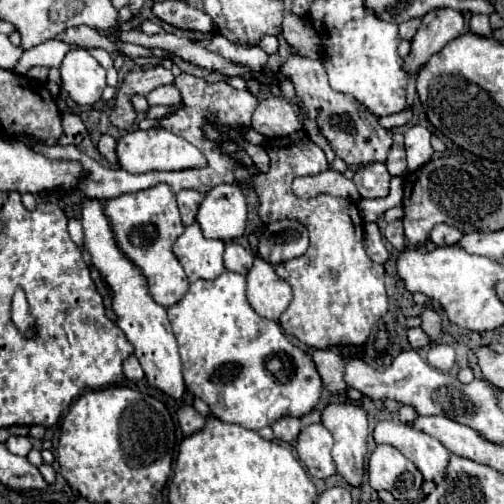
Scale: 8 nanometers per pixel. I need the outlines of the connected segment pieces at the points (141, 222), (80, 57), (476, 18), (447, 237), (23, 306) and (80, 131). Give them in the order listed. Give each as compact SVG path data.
M160 183L136 193L124 193L120 197L104 201L104 213L110 219L114 239L120 251L146 277L152 299L162 307L174 305L188 291L188 279L172 251L174 241L180 237L180 233L184 233L184 225L176 205L176 195L172 193L172 189Z
M74 49L66 53L60 65L60 83L48 81L48 89L54 97L66 91L78 105L94 105L106 87L106 71L86 49Z
M472 15L468 27L470 27L472 33L476 33L476 35L484 35L484 37L490 37L490 35L494 33L488 15Z
M440 223L440 225L436 225L430 231L430 241L434 245L440 245L440 247L444 247L444 245L456 245L460 237L462 237L462 233L456 227L450 227L446 223Z
M16 291L14 299L12 299L12 319L20 331L30 329L34 325L34 319L30 315L30 309L28 309L28 303L24 297L24 291Z
M61 113L61 115L64 133L58 139L58 145L78 145L86 135L86 127L82 125L76 113Z

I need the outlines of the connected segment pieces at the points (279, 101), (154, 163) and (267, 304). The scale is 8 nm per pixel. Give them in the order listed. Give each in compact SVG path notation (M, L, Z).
M284 97L262 99L252 115L252 127L266 139L288 137L302 129L300 119L296 123L294 105L288 103Z
M148 129L148 131L130 131L126 133L116 147L120 165L128 173L148 173L148 171L182 171L182 169L202 169L208 165L204 153L188 143L184 137L174 135L168 129Z
M256 257L246 275L246 299L260 317L278 321L292 299L292 291L288 283L274 273L270 263Z

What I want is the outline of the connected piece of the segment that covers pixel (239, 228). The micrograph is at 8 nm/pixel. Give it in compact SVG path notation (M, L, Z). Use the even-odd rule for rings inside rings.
M236 183L216 185L208 191L196 215L198 225L210 239L232 241L246 231L248 205Z

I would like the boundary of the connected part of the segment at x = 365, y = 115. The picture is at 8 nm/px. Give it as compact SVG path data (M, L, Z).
M292 53L286 59L286 63L280 67L278 79L284 75L290 77L290 81L294 83L296 93L302 101L302 107L306 109L310 119L318 123L320 131L324 133L324 137L328 139L336 155L340 155L348 165L366 165L374 161L380 161L380 163L386 161L388 151L392 147L390 133L384 127L380 127L378 119L374 119L374 115L368 113L364 105L356 103L354 97L338 93L330 87L326 69L320 59L310 59L300 53Z

